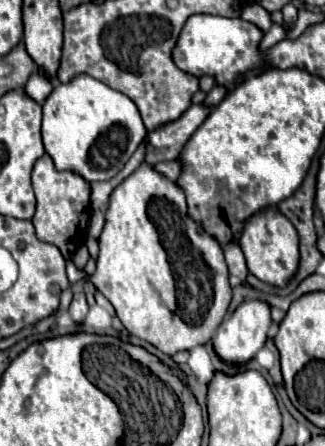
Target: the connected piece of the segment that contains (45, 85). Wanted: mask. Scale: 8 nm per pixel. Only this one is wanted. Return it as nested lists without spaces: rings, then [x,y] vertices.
[[[36,71],[36,73],[32,73],[30,75],[30,79],[28,79],[28,83],[26,83],[26,93],[36,101],[36,103],[42,103],[48,95],[50,95],[50,91],[52,91],[52,87],[54,87],[54,83],[48,79],[48,75],[44,75],[44,71]]]

